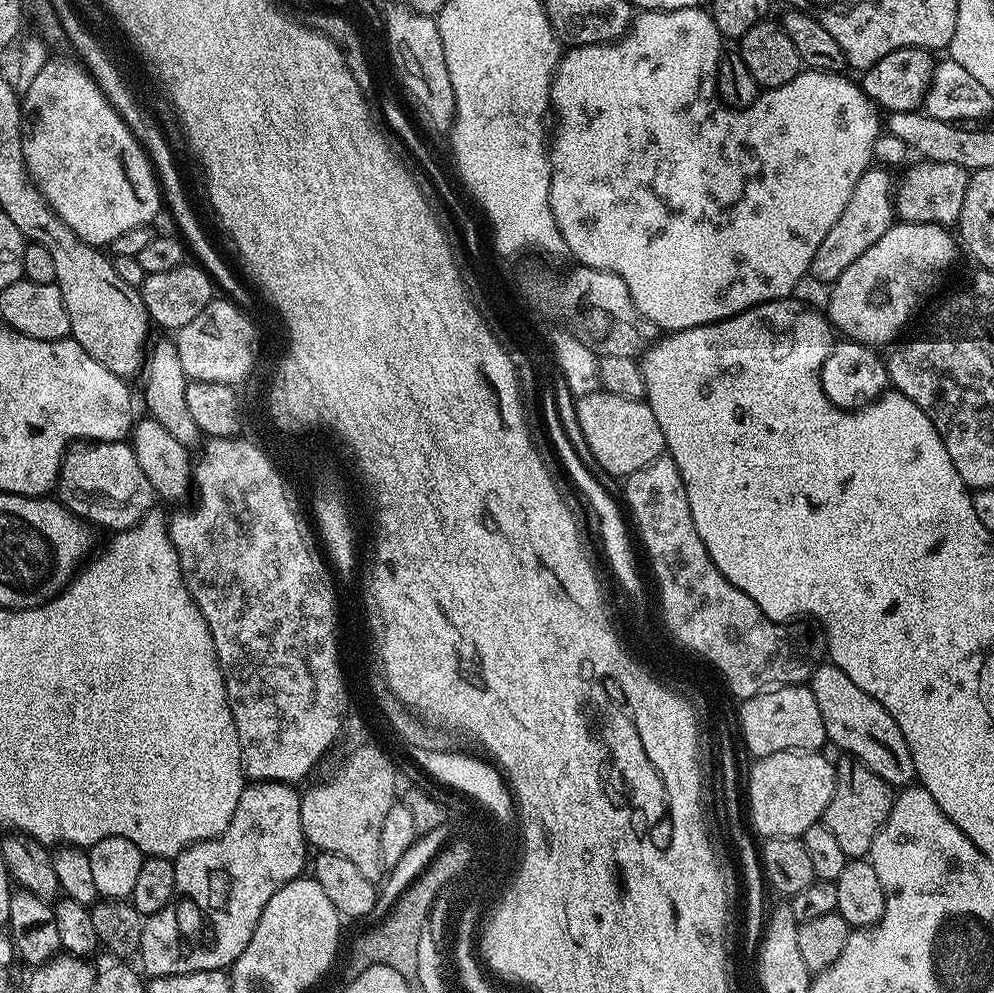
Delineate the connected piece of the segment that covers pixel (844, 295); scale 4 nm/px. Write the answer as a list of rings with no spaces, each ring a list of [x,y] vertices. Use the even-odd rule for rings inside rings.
[[[893,223],[892,228],[886,230],[886,234],[882,234],[882,238],[878,238],[878,242],[866,250],[866,254],[861,254],[855,262],[850,262],[850,266],[846,266],[846,270],[842,270],[840,277],[831,285],[832,293],[828,296],[826,316],[833,329],[839,335],[841,332],[840,336],[849,341],[869,346],[887,345],[895,341],[901,335],[900,327],[911,318],[912,311],[920,300],[920,287],[934,283],[956,260],[958,244],[953,233],[951,236],[948,232],[951,231],[940,224]]]

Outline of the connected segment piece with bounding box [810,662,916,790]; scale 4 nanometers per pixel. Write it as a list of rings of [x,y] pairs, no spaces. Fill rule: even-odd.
[[[825,662],[817,672],[815,669],[811,673],[810,687],[814,698],[818,698],[818,710],[822,710],[826,734],[831,743],[836,743],[851,759],[859,760],[870,770],[874,770],[874,774],[878,774],[878,778],[891,784],[893,789],[903,790],[916,780],[916,771],[914,770],[914,762],[910,758],[910,749],[908,749],[908,743],[902,730],[898,730],[898,722],[894,722],[894,718],[888,711],[874,698],[870,698],[870,694],[866,694],[866,690],[854,686],[854,682],[850,682],[850,678],[846,678],[846,674],[842,674],[842,670],[831,662]]]

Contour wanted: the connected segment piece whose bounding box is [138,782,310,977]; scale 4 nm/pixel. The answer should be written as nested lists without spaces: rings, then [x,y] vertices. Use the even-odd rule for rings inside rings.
[[[249,783],[238,798],[230,826],[226,826],[221,836],[191,844],[174,857],[176,896],[185,900],[184,912],[175,912],[175,907],[169,906],[145,919],[138,961],[141,964],[139,967],[145,973],[148,971],[149,977],[231,969],[238,954],[242,954],[250,938],[254,938],[254,930],[258,926],[258,918],[262,918],[262,910],[266,910],[266,902],[270,902],[282,886],[303,873],[300,871],[304,868],[304,859],[310,848],[302,830],[301,793],[296,791],[290,784]]]

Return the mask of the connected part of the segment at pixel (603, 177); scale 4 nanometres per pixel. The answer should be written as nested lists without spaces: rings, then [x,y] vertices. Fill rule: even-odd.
[[[683,8],[682,10],[670,10],[669,12],[641,11],[632,21],[631,29],[626,36],[610,44],[587,44],[581,48],[572,46],[561,55],[560,62],[556,66],[556,75],[552,77],[552,95],[550,97],[554,116],[560,119],[560,125],[556,128],[556,137],[550,140],[550,159],[552,161],[552,177],[550,178],[550,210],[554,214],[554,222],[558,222],[560,237],[564,239],[564,247],[585,268],[597,268],[618,274],[626,282],[626,290],[630,290],[630,298],[634,302],[637,313],[645,321],[657,324],[665,328],[665,333],[681,332],[687,328],[697,328],[703,324],[713,324],[719,320],[725,320],[731,316],[737,316],[740,312],[750,310],[759,304],[765,304],[771,300],[786,300],[793,295],[792,292],[800,284],[803,276],[809,275],[814,254],[818,254],[818,246],[826,234],[830,234],[830,226],[842,218],[846,210],[846,202],[850,202],[850,194],[854,194],[854,186],[860,175],[873,163],[872,147],[878,135],[876,129],[877,109],[874,107],[868,95],[855,79],[847,80],[847,75],[839,72],[818,72],[815,70],[801,70],[790,82],[786,82],[777,88],[761,91],[761,94],[749,108],[727,108],[716,94],[716,71],[722,55],[722,37],[718,26],[714,22],[711,11],[704,8]]]

